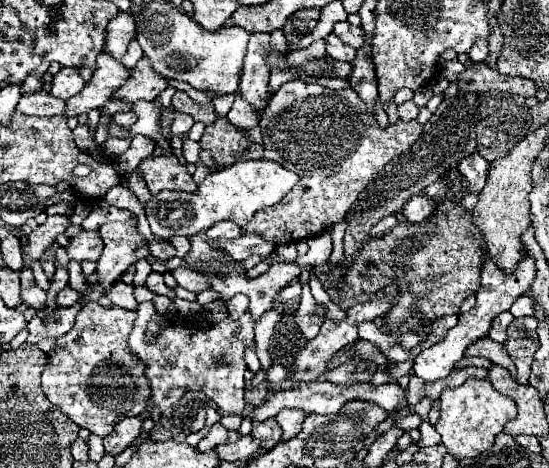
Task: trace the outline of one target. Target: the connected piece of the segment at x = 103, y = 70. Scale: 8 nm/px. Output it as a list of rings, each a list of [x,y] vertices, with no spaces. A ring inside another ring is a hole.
[[[106,53],[98,55],[92,79],[78,95],[66,101],[64,117],[78,117],[82,113],[90,113],[92,109],[104,107],[110,95],[128,79],[128,75],[130,75],[130,69],[126,69],[114,57]]]

